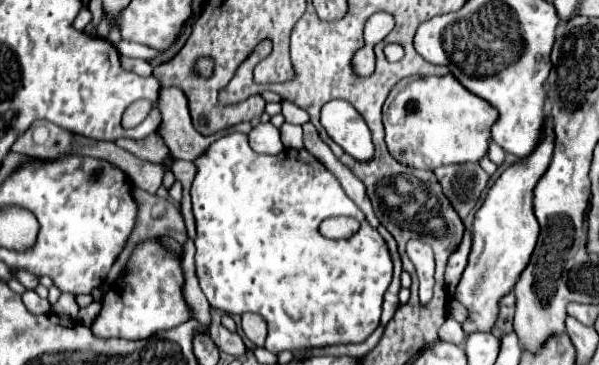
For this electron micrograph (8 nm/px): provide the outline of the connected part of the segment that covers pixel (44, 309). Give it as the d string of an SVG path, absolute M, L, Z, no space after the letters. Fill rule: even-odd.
M25 291L23 293L23 303L33 315L47 315L51 313L51 305L47 299L41 299L35 291Z

